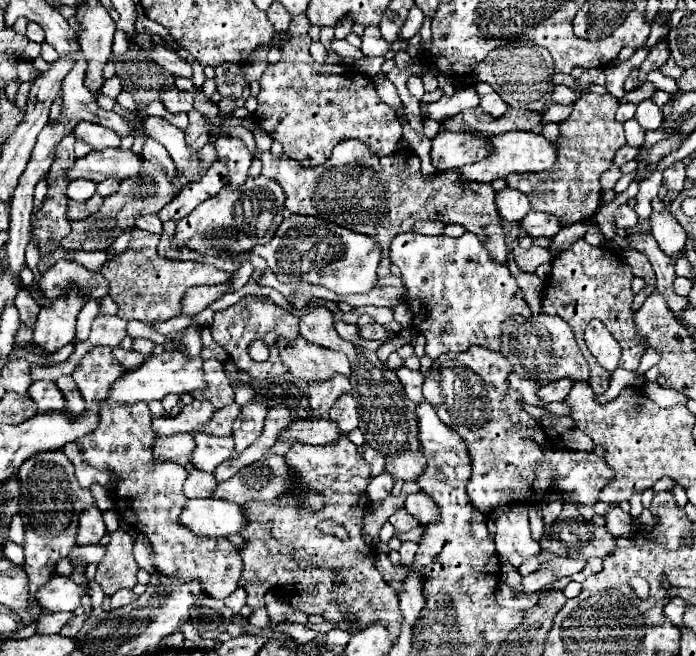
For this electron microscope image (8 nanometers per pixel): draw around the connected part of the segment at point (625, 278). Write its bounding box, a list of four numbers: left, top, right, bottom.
[543,238,633,394]

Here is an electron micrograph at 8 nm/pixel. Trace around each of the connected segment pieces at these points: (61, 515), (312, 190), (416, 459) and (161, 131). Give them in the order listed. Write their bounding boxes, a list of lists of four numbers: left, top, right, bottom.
[[17,452,95,618],[253,140,507,286],[301,306,423,482],[143,116,205,182]]

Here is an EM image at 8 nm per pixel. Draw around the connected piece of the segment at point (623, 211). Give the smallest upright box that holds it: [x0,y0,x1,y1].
[615,206,639,228]

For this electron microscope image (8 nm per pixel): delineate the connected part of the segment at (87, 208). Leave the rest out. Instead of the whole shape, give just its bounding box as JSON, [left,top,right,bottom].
[67,194,103,220]

